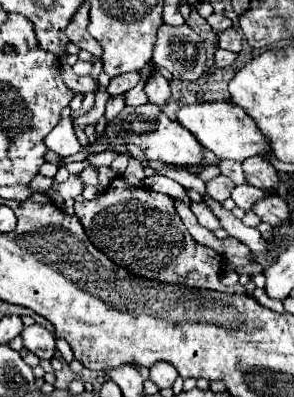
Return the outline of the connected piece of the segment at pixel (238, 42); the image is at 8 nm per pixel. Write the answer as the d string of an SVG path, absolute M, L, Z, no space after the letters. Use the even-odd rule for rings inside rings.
M229 27L227 31L221 31L219 33L219 47L235 51L235 53L241 53L241 49L243 49L241 33L235 27Z

